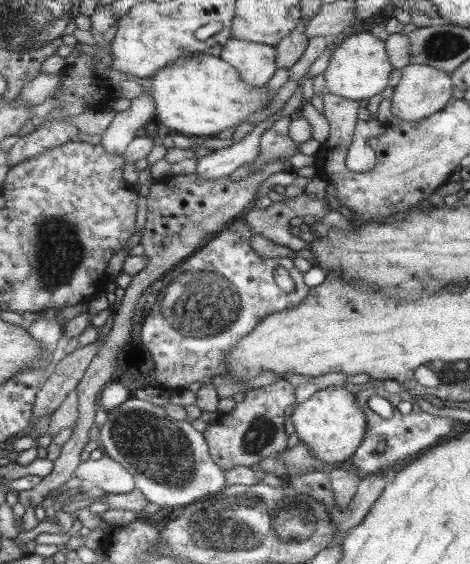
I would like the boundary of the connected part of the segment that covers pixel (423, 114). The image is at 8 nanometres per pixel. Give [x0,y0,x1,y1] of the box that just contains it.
[391,63,453,120]

